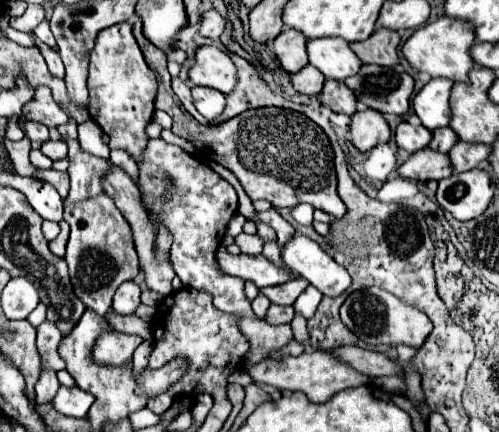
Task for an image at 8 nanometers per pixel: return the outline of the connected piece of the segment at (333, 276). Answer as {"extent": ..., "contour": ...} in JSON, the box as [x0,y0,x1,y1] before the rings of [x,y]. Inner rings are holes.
{"extent":[282,233,352,297],"contour":[[[296,233],[282,247],[282,259],[292,271],[318,287],[322,295],[336,297],[352,283],[348,271],[342,265],[338,265],[326,251],[322,251],[316,241],[300,233]]]}

